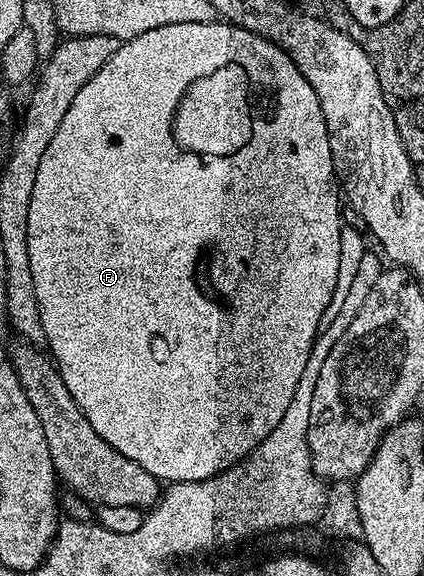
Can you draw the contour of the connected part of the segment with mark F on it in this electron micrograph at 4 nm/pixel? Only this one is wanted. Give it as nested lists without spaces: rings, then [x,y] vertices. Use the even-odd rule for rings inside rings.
[[[223,20],[198,24],[162,24],[162,28],[154,28],[123,41],[111,60],[78,90],[73,103],[66,110],[66,116],[62,116],[62,124],[58,124],[58,132],[54,132],[50,144],[46,144],[46,155],[50,156],[50,166],[52,162],[52,175],[42,172],[34,180],[36,187],[34,192],[30,192],[28,217],[29,235],[35,241],[37,238],[40,243],[37,246],[36,243],[29,245],[28,251],[44,342],[47,353],[56,363],[56,371],[62,376],[66,388],[70,388],[74,404],[78,404],[86,420],[90,420],[90,428],[94,428],[94,432],[98,432],[98,436],[102,436],[102,440],[106,440],[110,448],[122,452],[122,456],[134,460],[134,464],[142,464],[142,468],[146,468],[150,476],[156,477],[156,470],[176,470],[176,474],[184,470],[184,474],[200,474],[200,480],[214,476],[212,470],[216,472],[216,450],[220,450],[224,442],[231,442],[228,450],[234,450],[240,440],[242,428],[238,412],[248,410],[248,402],[240,390],[252,390],[255,386],[258,394],[264,392],[264,400],[268,402],[284,388],[298,388],[298,380],[302,380],[302,368],[306,368],[310,348],[337,297],[336,285],[340,282],[342,194],[338,189],[336,169],[332,163],[330,136],[326,132],[322,104],[318,104],[314,88],[310,88],[306,76],[298,72],[290,55],[261,34]],[[184,76],[204,76],[204,80],[200,80],[190,90],[188,108],[184,108]],[[88,210],[92,210],[92,222],[96,222],[96,230],[92,230],[92,234],[96,234],[96,250],[104,250],[104,242],[108,242],[108,230],[104,230],[104,226],[116,226],[116,230],[132,230],[132,226],[136,226],[136,218],[144,222],[144,240],[140,250],[129,254],[88,254],[88,246],[84,246],[84,230],[76,230],[76,226],[88,226]],[[210,295],[220,295],[221,298],[230,300],[230,305],[222,306],[219,302],[210,302]],[[254,310],[260,310],[260,317],[252,314]],[[254,350],[270,356],[268,362],[256,360],[256,366],[260,366],[260,363],[264,363],[264,366],[268,364],[268,370],[272,370],[274,374],[266,380],[251,378],[253,384],[250,384],[249,381],[244,382],[246,378],[244,374],[240,374],[240,370],[248,370],[248,358],[252,358]],[[80,354],[103,354],[109,361],[98,366],[80,366]],[[112,360],[116,360],[116,370],[148,370],[141,361],[146,361],[148,366],[152,366],[152,370],[156,370],[156,366],[164,366],[164,360],[176,362],[176,366],[164,366],[164,370],[168,370],[168,374],[164,374],[164,390],[132,390],[132,394],[112,394]],[[220,406],[228,406],[228,410],[236,412],[228,414],[228,426],[220,426],[220,414],[216,414]],[[184,454],[192,454],[192,458],[184,462]]]

